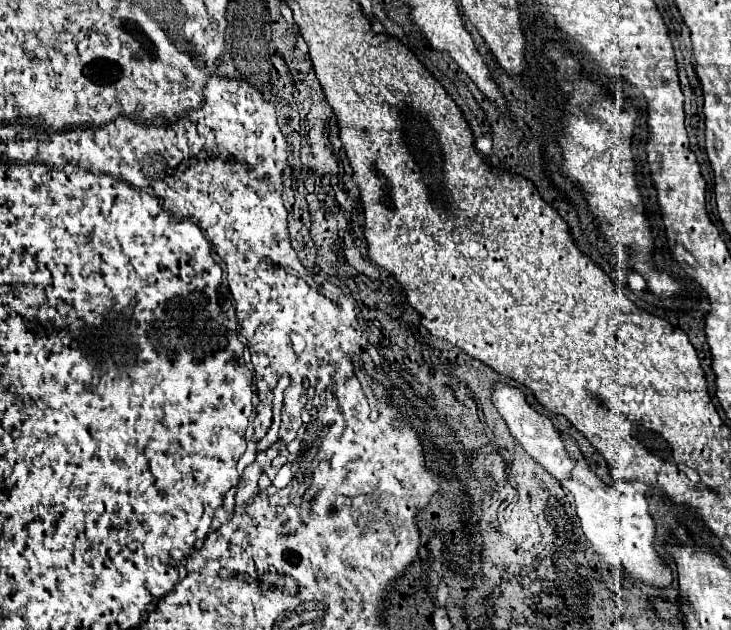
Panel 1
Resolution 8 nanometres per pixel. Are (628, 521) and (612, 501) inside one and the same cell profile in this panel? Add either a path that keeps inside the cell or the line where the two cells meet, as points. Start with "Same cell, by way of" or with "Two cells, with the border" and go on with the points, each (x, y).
Same cell, by way of (623, 509)

